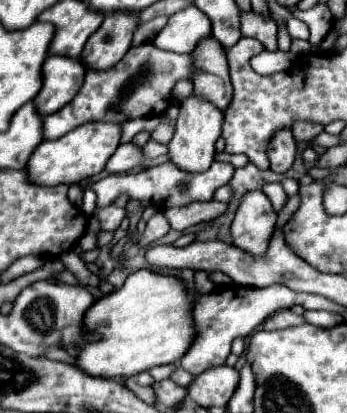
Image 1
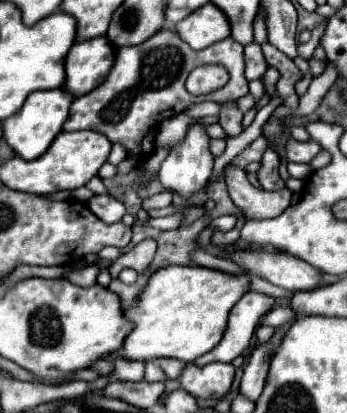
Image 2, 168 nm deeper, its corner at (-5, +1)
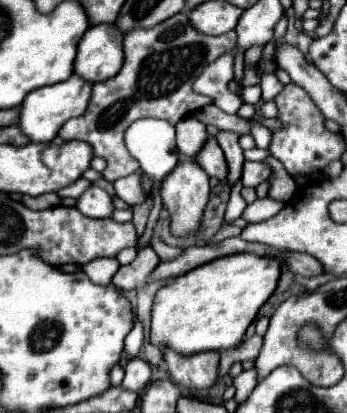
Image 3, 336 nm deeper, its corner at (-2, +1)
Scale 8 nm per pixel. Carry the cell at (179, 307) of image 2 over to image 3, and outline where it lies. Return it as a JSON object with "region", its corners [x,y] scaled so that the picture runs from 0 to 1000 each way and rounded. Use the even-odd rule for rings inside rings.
{"region":[[[720,613],[617,627],[461,695],[438,738],[432,831],[461,845],[501,845],[524,860],[634,850],[680,840],[732,777],[744,748],[795,700],[807,632]]]}

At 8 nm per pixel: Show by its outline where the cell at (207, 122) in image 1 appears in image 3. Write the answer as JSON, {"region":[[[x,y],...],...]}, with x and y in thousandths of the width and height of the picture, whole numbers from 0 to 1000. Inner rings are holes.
{"region":[[[530,385],[473,429],[461,472],[490,516],[501,569],[536,569],[536,564],[571,554],[571,545],[576,545],[576,525],[582,525],[582,511],[588,511],[588,501],[599,492],[599,472],[605,472],[599,424],[588,419],[588,409],[571,400],[565,385]]]}

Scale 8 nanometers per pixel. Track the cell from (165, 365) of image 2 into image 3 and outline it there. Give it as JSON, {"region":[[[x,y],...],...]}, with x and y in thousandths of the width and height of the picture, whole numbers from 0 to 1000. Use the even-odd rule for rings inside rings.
{"region":[[[421,831],[421,874],[438,884],[438,889],[461,889],[473,879],[473,864],[467,864],[467,845],[461,840],[444,840],[432,831]]]}

